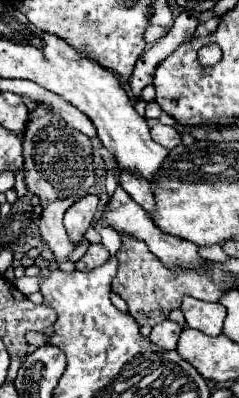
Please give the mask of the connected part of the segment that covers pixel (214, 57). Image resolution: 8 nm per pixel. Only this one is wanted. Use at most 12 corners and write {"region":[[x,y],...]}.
{"region":[[219,44],[199,50],[201,66],[213,66],[221,60]]}

